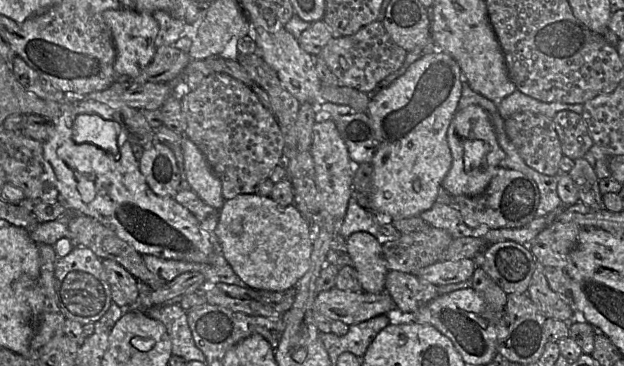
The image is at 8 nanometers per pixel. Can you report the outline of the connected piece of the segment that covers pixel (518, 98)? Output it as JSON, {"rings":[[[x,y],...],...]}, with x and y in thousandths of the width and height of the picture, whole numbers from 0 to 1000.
{"rings":[[[830,243],[821,257],[796,279],[803,320],[809,328],[824,309],[849,303],[886,322],[896,303],[915,301],[926,311],[933,309],[933,284],[907,284],[896,279],[869,279],[840,257]]]}

